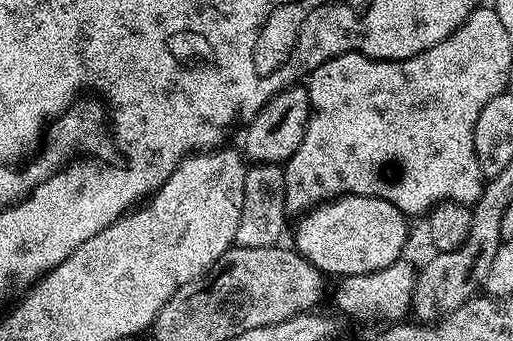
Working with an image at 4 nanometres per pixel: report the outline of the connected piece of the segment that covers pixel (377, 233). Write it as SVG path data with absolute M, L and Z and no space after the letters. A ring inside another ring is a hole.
M341 196L339 200L317 204L315 208L303 213L297 220L300 221L296 224L295 251L332 278L382 270L405 255L404 243L408 240L409 217L400 212L398 206L394 206L382 198Z

